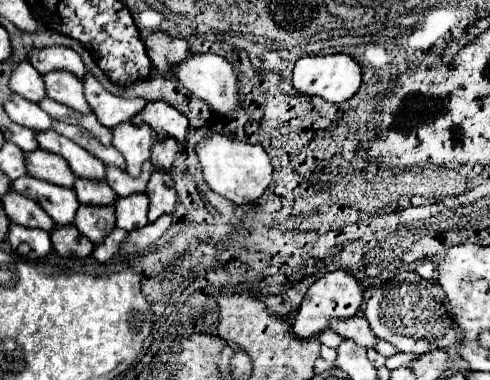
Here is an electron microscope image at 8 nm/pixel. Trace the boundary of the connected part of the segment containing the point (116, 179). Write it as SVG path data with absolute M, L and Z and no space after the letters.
M147 161L143 165L143 171L137 179L129 177L125 171L117 169L117 167L107 167L107 185L113 187L113 191L119 195L119 197L129 197L129 195L135 195L135 193L145 193L145 187L153 175L153 165L151 161Z

